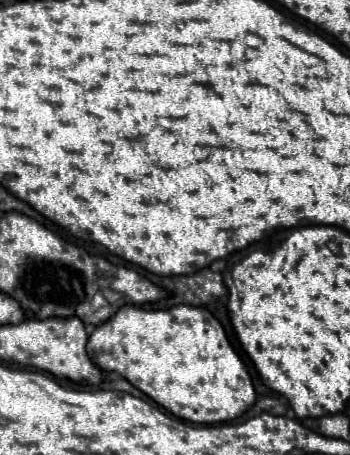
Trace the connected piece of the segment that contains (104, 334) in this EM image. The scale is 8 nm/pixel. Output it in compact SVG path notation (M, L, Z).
M122 305L110 321L96 327L90 335L88 355L96 365L106 371L120 373L158 405L190 423L214 425L232 421L256 401L252 377L242 357L232 347L222 323L204 307L178 305L162 311L146 311L134 305Z

